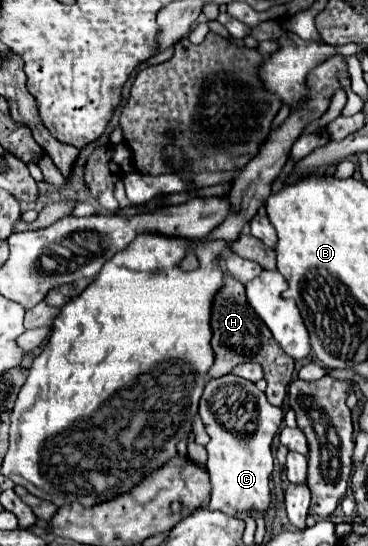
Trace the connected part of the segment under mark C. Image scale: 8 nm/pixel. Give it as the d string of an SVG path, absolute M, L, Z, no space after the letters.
M230 373L206 383L200 399L200 417L210 435L206 467L212 481L212 499L208 507L230 517L236 513L250 515L252 511L266 515L271 502L268 483L274 461L270 445L282 423L282 409L270 405L254 383Z

